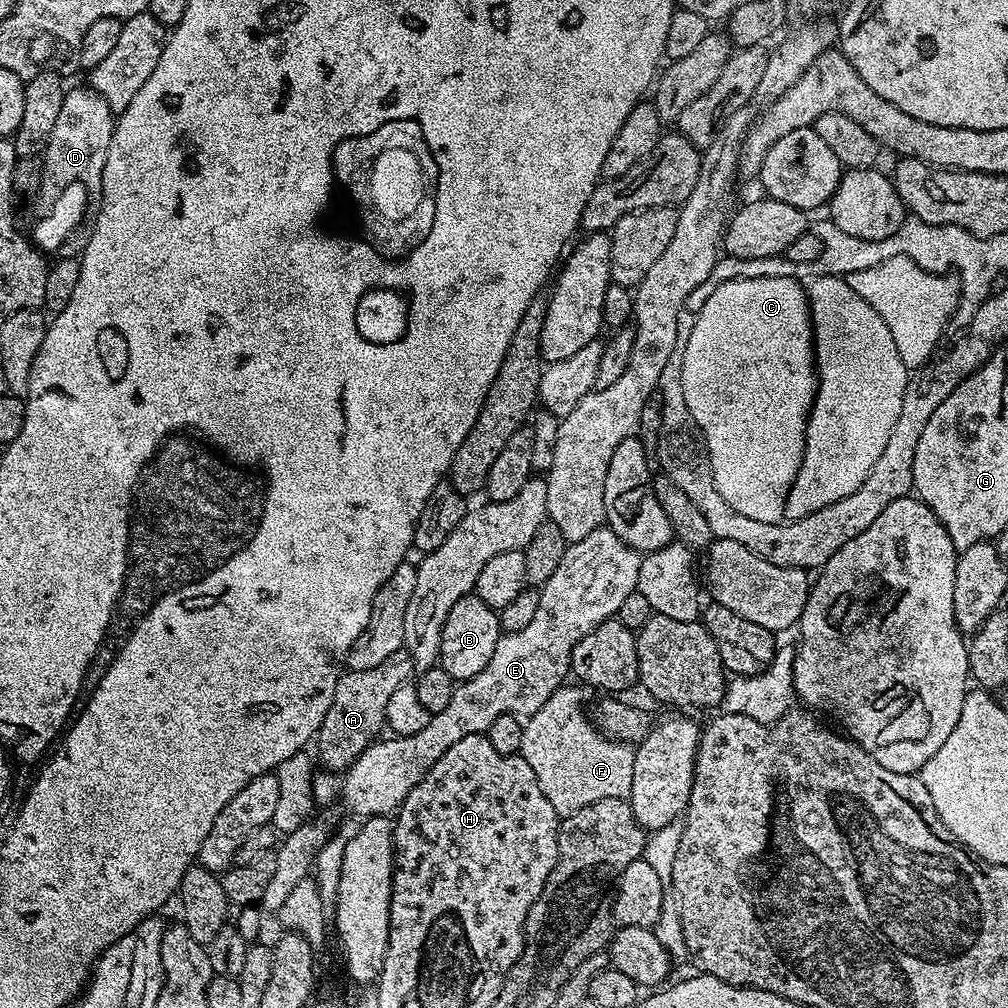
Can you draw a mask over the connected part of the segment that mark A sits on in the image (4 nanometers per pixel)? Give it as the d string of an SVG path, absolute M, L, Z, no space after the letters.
M407 648L394 650L378 666L370 670L345 671L334 686L334 702L326 710L326 718L314 737L314 749L320 759L319 767L337 774L343 773L381 735L386 728L386 706L394 690L409 683L414 676L414 665Z

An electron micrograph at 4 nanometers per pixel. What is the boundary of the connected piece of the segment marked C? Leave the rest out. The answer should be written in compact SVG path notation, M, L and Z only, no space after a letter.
M790 276L778 278L746 278L745 280L731 280L720 284L706 298L700 312L695 313L690 338L682 346L682 394L686 394L686 406L690 414L694 414L694 422L704 435L704 445L708 447L708 457L712 467L714 486L718 486L718 494L738 514L746 514L746 518L754 518L754 522L770 522L778 524L784 520L784 507L788 491L792 488L794 478L802 466L804 457L804 431L808 425L808 415L816 397L816 354L814 351L814 337L812 334L812 311L808 309L808 293L805 285L799 279Z

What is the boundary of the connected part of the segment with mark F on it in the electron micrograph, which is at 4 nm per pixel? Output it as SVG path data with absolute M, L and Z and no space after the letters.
M561 686L546 698L544 705L527 717L522 734L519 755L530 762L530 770L542 786L542 794L550 798L557 816L569 816L590 802L602 802L602 798L631 797L634 782L635 747L623 740L609 740L597 730L591 719L584 717L580 705L579 687Z

